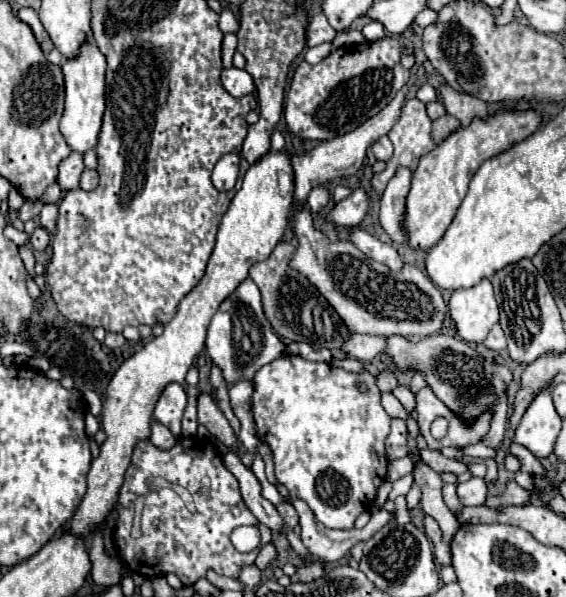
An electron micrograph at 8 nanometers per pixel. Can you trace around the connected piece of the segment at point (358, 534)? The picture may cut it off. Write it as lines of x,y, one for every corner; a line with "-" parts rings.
291,495
291,505
299,513
301,525
301,541
313,553
315,559
325,563
335,563
345,557
359,541
367,541
373,537
383,525
389,523
389,511
381,509
371,515
371,521
363,529
349,529
349,531
333,531
327,529
323,523
317,523
315,515
309,511
309,505
303,499

